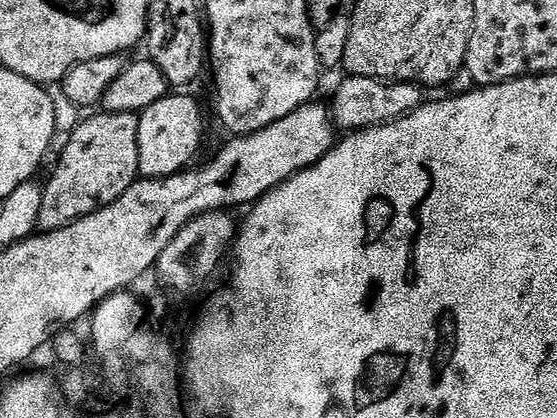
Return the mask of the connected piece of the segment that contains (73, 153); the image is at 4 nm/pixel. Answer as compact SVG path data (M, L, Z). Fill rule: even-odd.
M97 111L94 117L86 116L81 120L73 132L68 134L65 150L61 153L61 158L57 161L57 166L53 169L53 174L49 177L49 182L44 182L41 194L43 203L39 207L39 219L37 220L38 230L48 231L50 229L62 229L71 223L115 203L127 187L131 187L133 182L139 177L139 143L137 142L137 132L139 123L136 113L107 113Z

